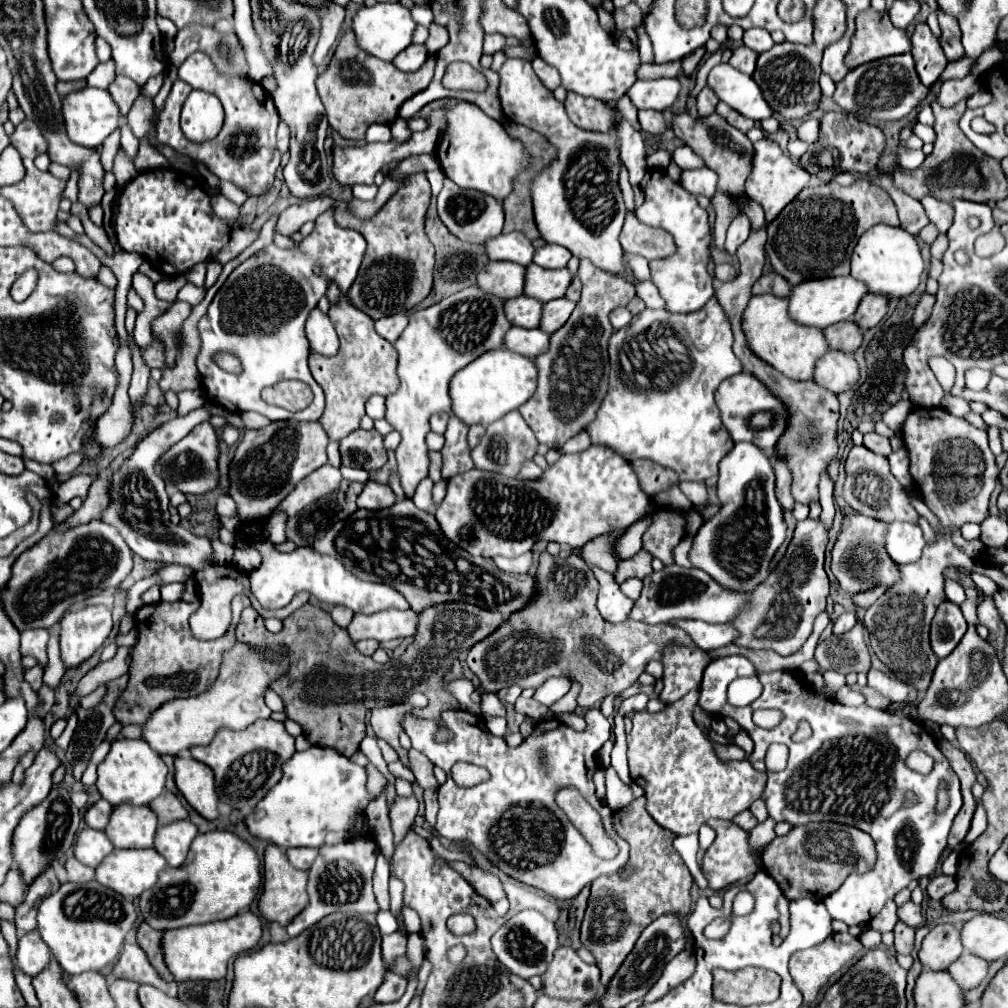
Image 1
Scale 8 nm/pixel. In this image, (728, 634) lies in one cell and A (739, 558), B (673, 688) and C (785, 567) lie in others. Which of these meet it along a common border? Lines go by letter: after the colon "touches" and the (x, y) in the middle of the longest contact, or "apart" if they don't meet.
A: apart
B: touches (703, 649)
C: touches (735, 630)

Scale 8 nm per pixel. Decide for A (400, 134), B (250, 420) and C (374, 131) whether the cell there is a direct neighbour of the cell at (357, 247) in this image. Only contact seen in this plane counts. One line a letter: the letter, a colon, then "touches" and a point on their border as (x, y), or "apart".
A: apart
B: touches (258, 413)
C: apart

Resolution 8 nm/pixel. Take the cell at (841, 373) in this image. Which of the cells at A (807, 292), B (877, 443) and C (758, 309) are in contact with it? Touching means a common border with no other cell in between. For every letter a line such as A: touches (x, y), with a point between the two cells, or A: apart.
A: apart
B: apart
C: touches (815, 363)

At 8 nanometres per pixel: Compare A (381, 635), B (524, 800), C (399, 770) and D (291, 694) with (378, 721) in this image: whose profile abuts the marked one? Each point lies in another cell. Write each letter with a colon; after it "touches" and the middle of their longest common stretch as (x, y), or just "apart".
A: apart
B: touches (403, 720)
C: touches (403, 764)
D: touches (388, 705)

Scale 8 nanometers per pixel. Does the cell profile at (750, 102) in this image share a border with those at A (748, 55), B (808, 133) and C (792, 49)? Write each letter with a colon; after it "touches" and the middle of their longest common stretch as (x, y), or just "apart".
A: touches (739, 70)
B: apart
C: touches (763, 95)

